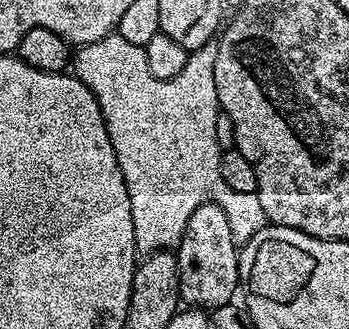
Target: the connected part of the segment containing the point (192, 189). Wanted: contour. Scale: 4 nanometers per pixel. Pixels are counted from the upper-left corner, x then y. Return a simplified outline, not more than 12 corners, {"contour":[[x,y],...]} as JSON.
{"contour":[[117,31],[74,54],[133,215],[174,250],[214,202],[218,40],[153,79]]}

